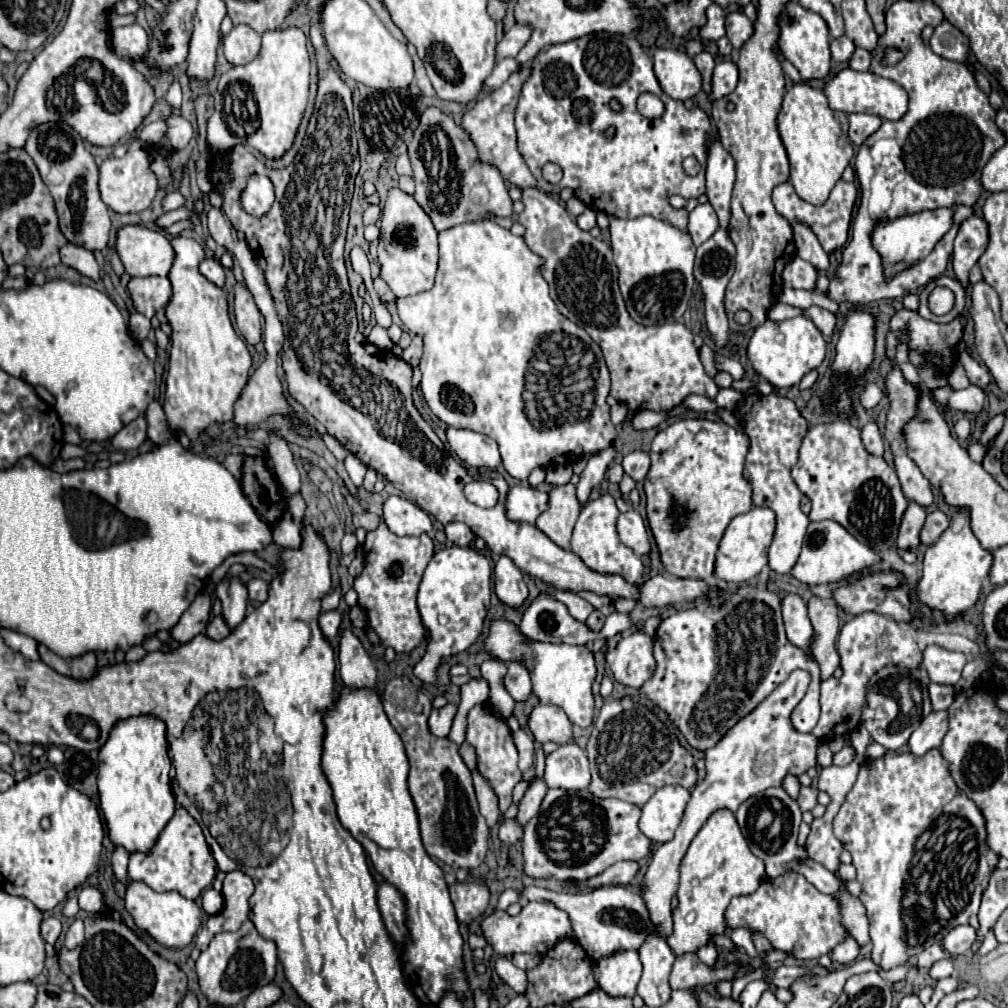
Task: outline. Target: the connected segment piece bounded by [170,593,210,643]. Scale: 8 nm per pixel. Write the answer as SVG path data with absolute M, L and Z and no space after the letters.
M200 593L192 601L192 605L184 611L180 621L170 629L170 635L178 643L188 643L192 637L204 633L208 619L210 619L210 597L208 593Z

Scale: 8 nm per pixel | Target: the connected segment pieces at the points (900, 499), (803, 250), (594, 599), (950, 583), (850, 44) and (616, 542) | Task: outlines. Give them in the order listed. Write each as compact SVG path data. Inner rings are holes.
M836 419L808 429L798 463L792 467L792 479L812 501L810 521L832 519L860 543L878 551L886 551L896 543L900 519L908 501L900 489L894 467L864 449L860 429L850 421Z
M802 223L792 225L792 231L794 231L794 241L796 241L796 255L806 259L808 263L812 263L814 269L828 271L830 261L828 261L826 251L822 249L820 241L816 239L816 235Z
M580 591L578 593L582 599L586 599L586 601L590 601L598 611L602 611L604 615L610 615L612 611L614 611L614 603L612 603L612 599L610 597L600 597L600 595L596 595L596 593L590 593L590 591Z
M960 509L950 527L940 535L940 539L930 545L924 553L924 569L916 587L916 597L922 605L932 611L944 613L946 621L954 621L964 615L978 601L982 581L992 565L992 553L982 549L976 535L970 529L970 517L966 509Z
M838 37L838 39L830 39L830 41L832 41L832 45L830 45L832 59L836 63L848 63L852 53L854 53L854 49L856 49L854 41L848 39L848 37Z
M604 493L602 497L590 501L578 521L576 521L576 527L574 527L574 535L572 535L572 545L570 545L570 551L576 553L584 565L596 573L602 573L602 575L620 575L624 577L630 585L636 585L638 579L642 577L644 573L644 565L640 561L640 557L636 553L632 553L632 549L628 549L620 539L618 539L618 533L616 533L616 521L618 521L618 507L616 507L616 501L612 495Z

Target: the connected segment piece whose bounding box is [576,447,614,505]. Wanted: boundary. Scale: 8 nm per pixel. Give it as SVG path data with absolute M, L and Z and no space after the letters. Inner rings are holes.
M608 447L604 451L600 451L598 455L590 457L586 469L580 473L580 483L576 485L576 497L578 497L580 505L584 505L590 497L592 489L600 485L600 481L604 479L604 473L606 473L612 459L614 459L614 447Z

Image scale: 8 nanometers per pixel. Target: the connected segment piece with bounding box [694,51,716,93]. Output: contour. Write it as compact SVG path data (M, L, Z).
M702 51L702 53L698 53L696 57L694 57L694 65L696 65L696 69L700 71L700 75L702 75L702 89L708 93L710 91L710 79L712 79L712 69L714 69L714 59L712 59L712 55L708 53L708 51Z

